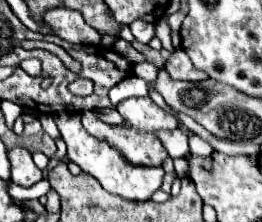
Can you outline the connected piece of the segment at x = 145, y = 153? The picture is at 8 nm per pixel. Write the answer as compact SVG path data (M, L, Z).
M148 96L144 98L128 98L128 100L122 100L118 104L118 112L122 114L122 118L130 124L128 128L122 128L122 126L110 126L110 124L104 124L94 112L82 112L82 126L92 134L92 136L98 136L98 138L104 138L108 140L112 146L116 146L120 150L120 154L128 160L128 162L134 162L138 166L162 166L164 158L168 158L164 146L160 144L160 140L156 138L156 132L158 130L172 130L176 128L176 118L172 114L168 114L166 110L162 110L158 104L154 104Z

